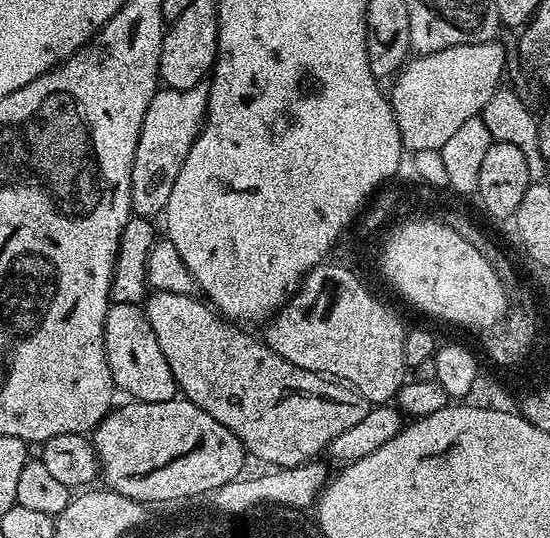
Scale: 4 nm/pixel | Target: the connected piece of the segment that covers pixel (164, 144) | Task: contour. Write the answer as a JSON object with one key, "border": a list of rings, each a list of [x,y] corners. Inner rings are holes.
{"border":[[[205,82],[191,86],[191,90],[162,87],[151,98],[151,106],[147,106],[147,114],[143,114],[135,162],[131,166],[132,215],[157,218],[164,213],[171,198],[171,186],[187,154],[191,154],[195,138],[201,133],[208,108],[209,86]]]}

